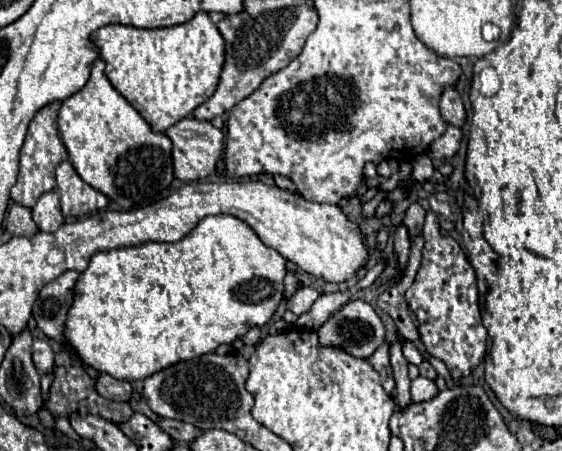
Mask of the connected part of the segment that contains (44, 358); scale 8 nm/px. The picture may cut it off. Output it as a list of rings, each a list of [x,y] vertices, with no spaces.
[[[36,338],[32,344],[32,358],[36,368],[44,374],[44,372],[52,372],[54,370],[54,352],[48,346],[48,342]]]

